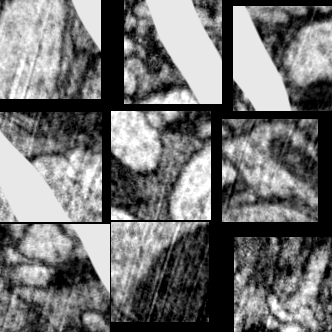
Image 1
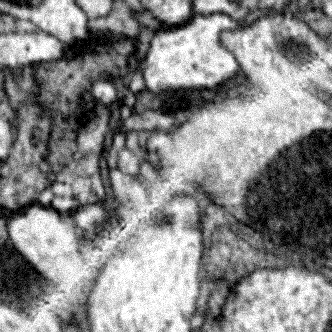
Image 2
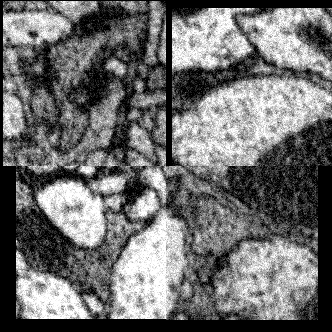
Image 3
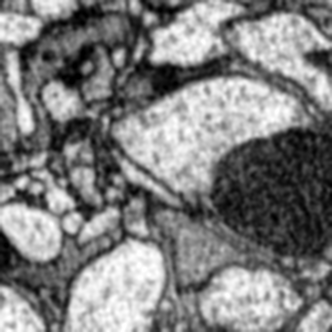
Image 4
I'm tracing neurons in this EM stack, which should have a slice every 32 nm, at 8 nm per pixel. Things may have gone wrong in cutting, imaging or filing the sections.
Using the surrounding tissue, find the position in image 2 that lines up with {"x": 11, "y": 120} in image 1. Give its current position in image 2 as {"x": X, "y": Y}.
{"x": 234, "y": 231}

